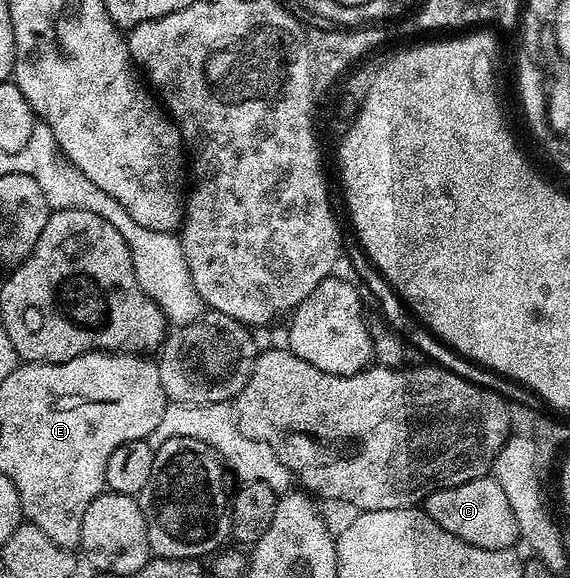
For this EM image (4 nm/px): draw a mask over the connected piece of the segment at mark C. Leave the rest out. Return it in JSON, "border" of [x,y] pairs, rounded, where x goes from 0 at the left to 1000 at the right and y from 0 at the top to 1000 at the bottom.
{"border":[[[860,822],[791,846],[767,846],[763,853],[753,853],[744,869],[744,886],[772,905],[779,919],[835,946],[891,950],[904,941],[900,936],[911,934],[905,891],[898,891],[898,877],[891,877],[891,856]]]}

